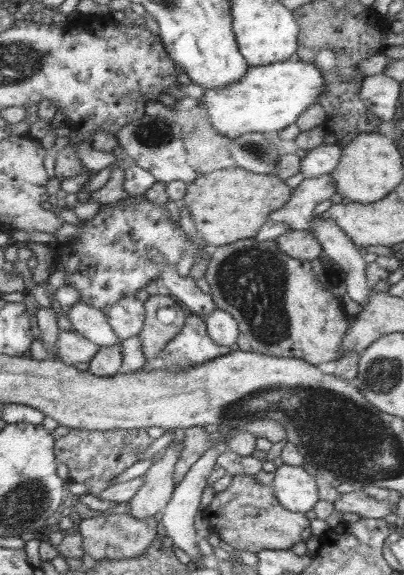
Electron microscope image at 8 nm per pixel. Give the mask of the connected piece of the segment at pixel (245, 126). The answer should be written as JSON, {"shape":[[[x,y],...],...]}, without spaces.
{"shape":[[[299,59],[249,67],[243,79],[229,83],[225,88],[204,90],[204,103],[199,106],[207,110],[207,117],[219,134],[229,139],[247,132],[268,133],[296,123],[302,111],[317,104],[326,91],[321,72],[317,66]]]}

